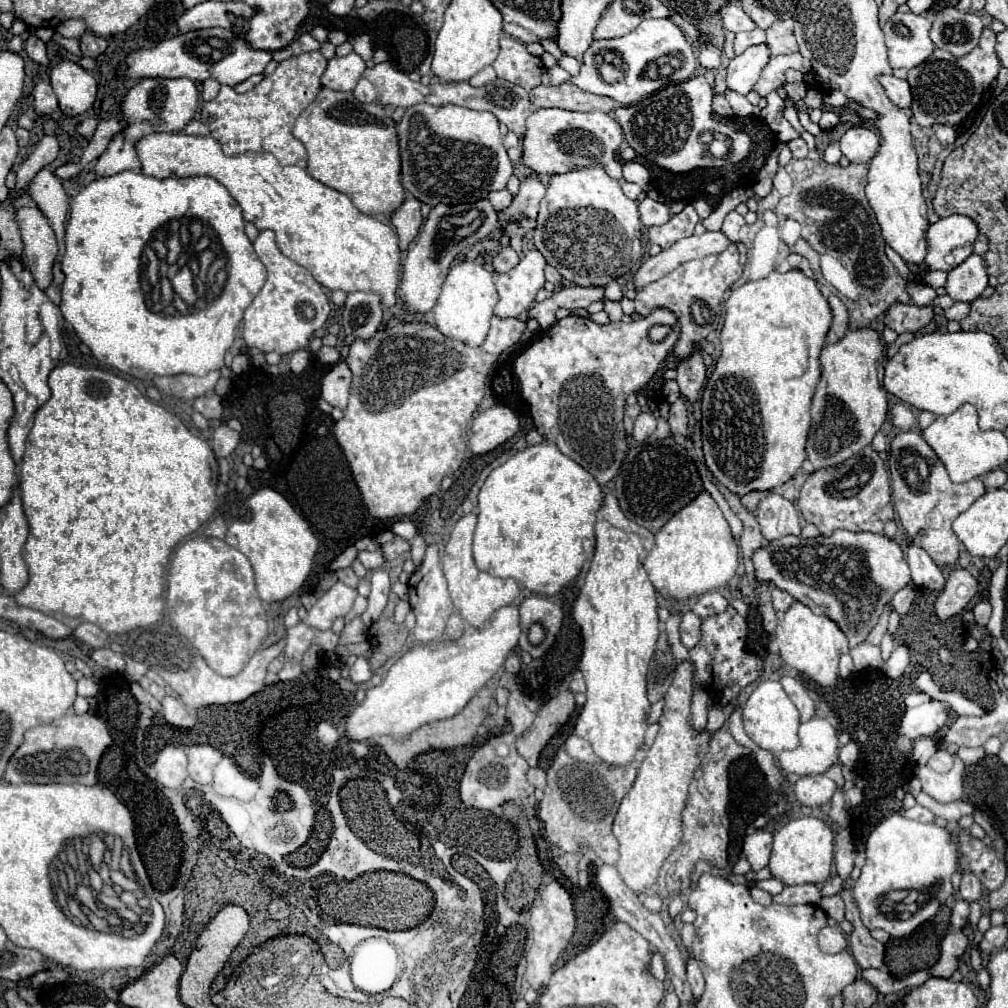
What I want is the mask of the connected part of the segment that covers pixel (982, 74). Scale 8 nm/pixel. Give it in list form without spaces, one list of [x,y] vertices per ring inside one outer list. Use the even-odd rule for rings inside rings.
[[[984,28],[978,48],[962,58],[954,58],[946,50],[934,50],[926,62],[918,64],[908,72],[908,84],[912,88],[912,114],[920,126],[938,126],[938,124],[958,124],[964,120],[980,102],[982,92],[998,76],[1000,60],[994,50],[996,34],[990,28]]]

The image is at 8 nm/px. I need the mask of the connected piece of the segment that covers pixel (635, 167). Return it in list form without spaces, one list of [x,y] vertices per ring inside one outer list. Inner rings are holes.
[[[628,161],[624,163],[624,180],[640,184],[644,188],[644,192],[650,190],[650,174],[639,162]]]

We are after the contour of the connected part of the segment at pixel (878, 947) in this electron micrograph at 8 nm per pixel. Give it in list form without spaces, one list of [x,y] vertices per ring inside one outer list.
[[[844,886],[840,890],[840,898],[846,904],[846,920],[854,926],[852,934],[850,934],[850,952],[856,958],[858,966],[860,968],[882,968],[884,944],[874,940],[870,930],[866,930],[866,926],[862,924],[858,906],[854,904],[854,898],[852,898],[852,888]]]

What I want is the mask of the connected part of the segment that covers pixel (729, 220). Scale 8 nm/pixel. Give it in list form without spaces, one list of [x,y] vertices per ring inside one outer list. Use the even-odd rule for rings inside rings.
[[[732,210],[732,212],[724,218],[722,232],[724,232],[732,242],[740,242],[738,232],[740,232],[740,228],[742,228],[744,224],[746,224],[746,222],[744,222],[744,216],[740,216],[736,210]]]

